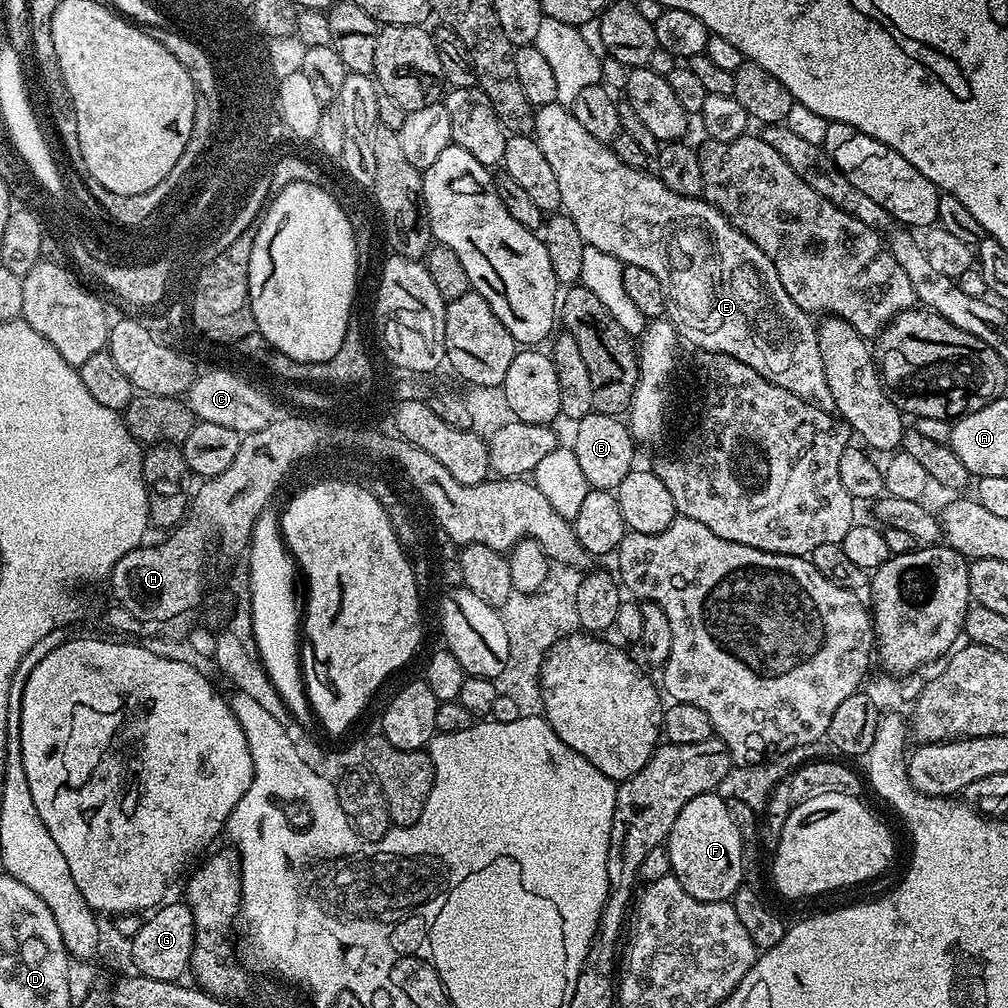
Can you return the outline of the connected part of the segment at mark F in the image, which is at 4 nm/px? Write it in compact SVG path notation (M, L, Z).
M716 792L698 794L682 806L682 814L674 818L666 847L671 875L694 898L702 902L731 901L732 896L745 883L744 844L740 841L740 828L732 817L729 801Z

